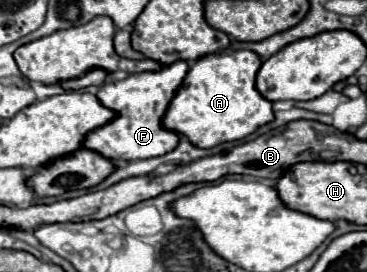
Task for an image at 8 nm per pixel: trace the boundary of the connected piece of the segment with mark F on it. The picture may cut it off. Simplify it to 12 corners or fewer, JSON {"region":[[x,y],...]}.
{"region":[[186,61],[100,87],[118,117],[86,135],[106,159],[176,149],[162,125]]}

